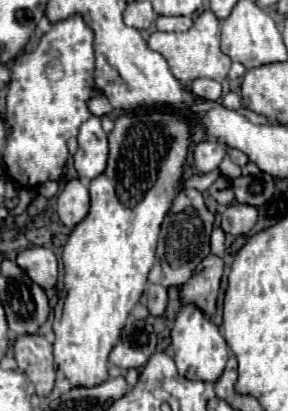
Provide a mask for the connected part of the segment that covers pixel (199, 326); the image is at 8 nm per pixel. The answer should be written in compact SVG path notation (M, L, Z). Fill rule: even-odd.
M186 304L180 308L174 328L170 332L172 348L174 348L174 362L178 374L184 374L188 380L202 380L202 382L216 382L222 376L222 370L228 360L228 346L222 338L216 324L212 324L196 306Z

